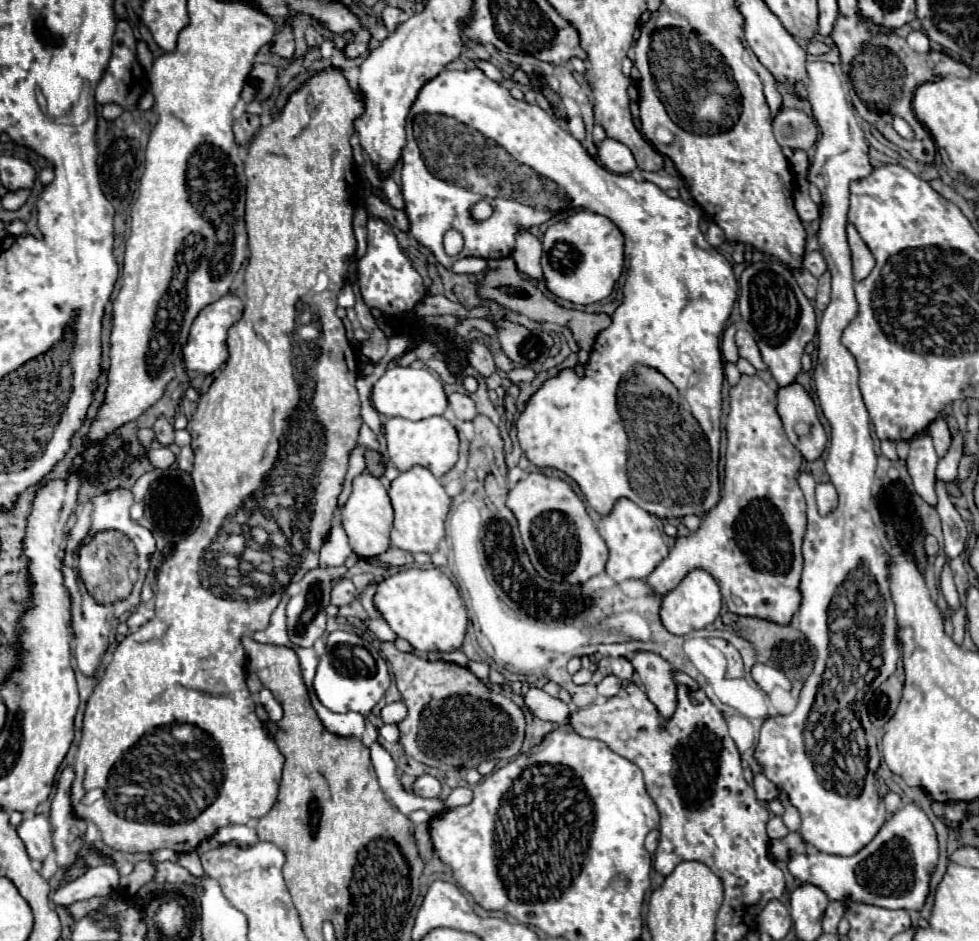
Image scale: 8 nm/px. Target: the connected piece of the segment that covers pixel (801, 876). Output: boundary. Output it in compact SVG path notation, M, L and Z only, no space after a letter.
M915 803L901 807L875 835L875 839L851 857L827 853L795 853L789 859L789 871L803 883L821 887L829 899L863 901L885 909L915 909L925 905L929 879L939 859L937 833L927 813Z

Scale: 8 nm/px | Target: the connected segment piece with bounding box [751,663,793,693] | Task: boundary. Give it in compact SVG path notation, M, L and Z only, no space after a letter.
M757 663L753 669L751 669L751 675L755 679L755 683L765 691L765 693L771 693L773 687L781 687L785 691L791 691L791 683L787 679L787 675L781 675L781 671L769 667L769 665L763 665L763 663Z

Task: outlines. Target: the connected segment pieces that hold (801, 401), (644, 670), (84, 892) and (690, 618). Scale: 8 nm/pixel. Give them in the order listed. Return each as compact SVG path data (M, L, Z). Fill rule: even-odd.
M791 383L789 387L777 389L777 413L789 441L799 449L799 453L807 461L821 457L827 445L827 435L817 417L815 403L803 385Z
M635 651L631 665L639 673L647 697L657 705L661 715L671 717L677 705L677 683L671 675L671 665L661 659L661 655L651 651Z
M99 865L87 869L85 875L65 883L59 891L53 893L51 901L55 905L71 905L75 901L105 897L119 889L119 873L111 865Z
M695 569L675 589L671 589L663 597L659 615L661 615L663 627L669 633L687 635L691 631L705 629L707 625L711 625L719 617L719 611L721 611L721 593L719 593L719 587L717 587L715 579L709 573L705 573L703 569Z

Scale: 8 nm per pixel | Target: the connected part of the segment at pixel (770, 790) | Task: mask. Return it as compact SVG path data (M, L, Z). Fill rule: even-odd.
M757 773L755 779L753 779L753 789L755 789L755 795L759 801L771 801L779 795L779 789L777 785L773 785L763 773Z

